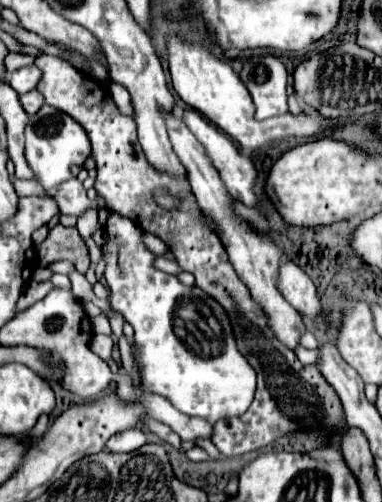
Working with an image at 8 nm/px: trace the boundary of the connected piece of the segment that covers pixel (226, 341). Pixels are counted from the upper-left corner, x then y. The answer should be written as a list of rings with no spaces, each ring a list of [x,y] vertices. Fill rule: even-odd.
[[[109,215],[105,223],[105,281],[109,285],[111,307],[123,315],[123,319],[135,329],[133,345],[137,349],[137,361],[141,369],[141,385],[157,395],[167,397],[175,409],[185,415],[201,417],[215,425],[223,417],[241,415],[253,401],[255,395],[255,371],[247,365],[235,349],[231,323],[227,321],[221,305],[207,297],[197,287],[185,287],[177,275],[165,275],[155,269],[155,255],[143,243],[143,233],[123,217]]]

